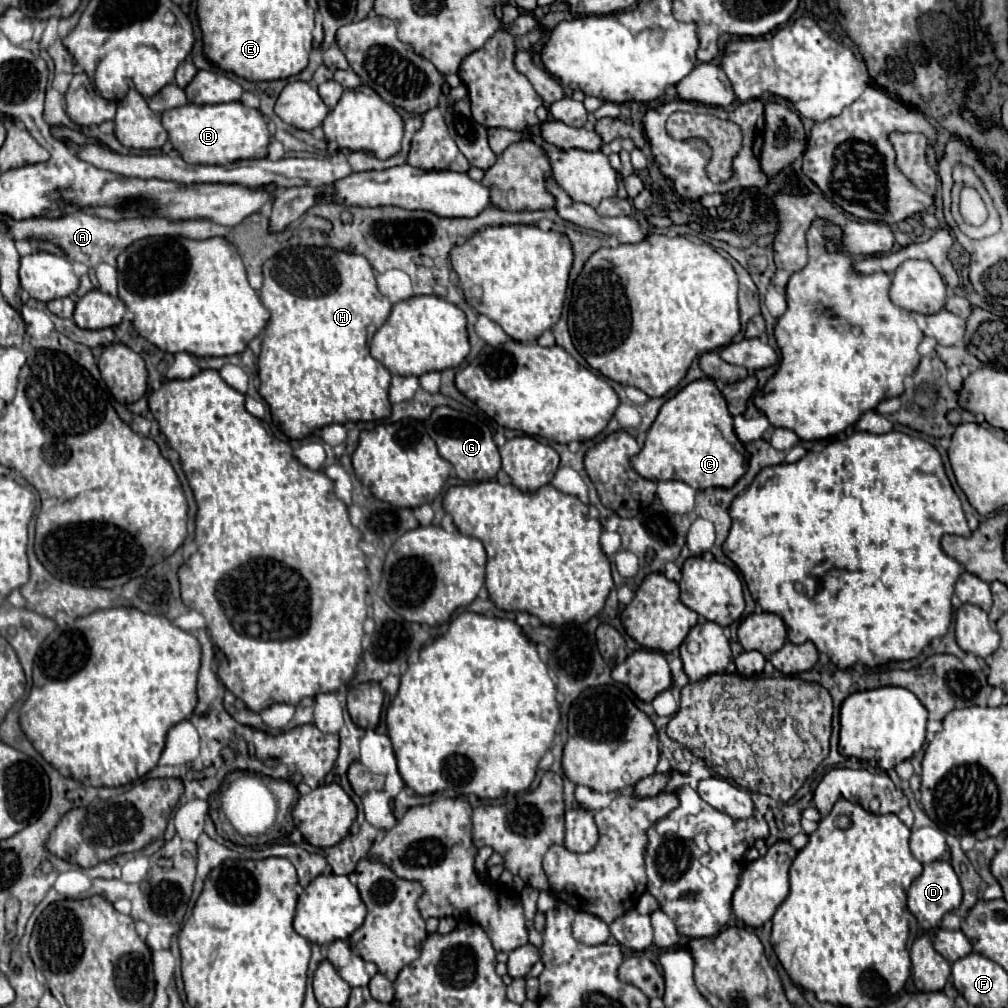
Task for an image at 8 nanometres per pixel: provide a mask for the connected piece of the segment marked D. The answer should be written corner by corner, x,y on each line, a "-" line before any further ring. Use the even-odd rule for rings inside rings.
947,860
923,864
923,872
913,880
909,892
909,910
923,930
933,930
945,912
961,904
961,886
953,866

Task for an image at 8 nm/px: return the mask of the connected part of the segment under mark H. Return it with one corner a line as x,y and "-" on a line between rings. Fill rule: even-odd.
297,246
297,248
283,250
277,256
273,256
271,260
267,260
265,266
263,266
263,278
265,278
265,282
263,282
263,288
261,288
261,302
267,308
267,312
271,314
271,318
269,318
269,324
267,324
263,340
261,340
261,354
259,354
259,394
269,404
271,418
279,426
279,430
283,434
287,434
289,438
303,440
313,430
323,428
327,424
337,424
337,422
339,424
345,424
345,422
371,422
371,420
389,418
391,416
391,402
389,402
387,392
389,392
389,384
391,384
391,374
389,374
389,370
381,362
377,362
369,354
369,340
385,324
385,320
387,320
387,316
391,312
391,302
379,292
373,268
367,262
367,258
359,256
359,254
339,252
339,250
333,250
333,248
317,250
317,248

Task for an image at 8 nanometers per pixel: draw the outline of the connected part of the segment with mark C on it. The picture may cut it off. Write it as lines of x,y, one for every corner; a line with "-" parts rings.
701,378
687,384
679,394
675,394
661,406
657,420
647,432
643,450
631,460
637,474
645,476
647,480
653,482
681,480
689,484
693,490
705,490
709,486
731,488
745,474
745,462
747,462
747,450
743,442
737,438
733,430
733,416
727,410
727,402
711,378

